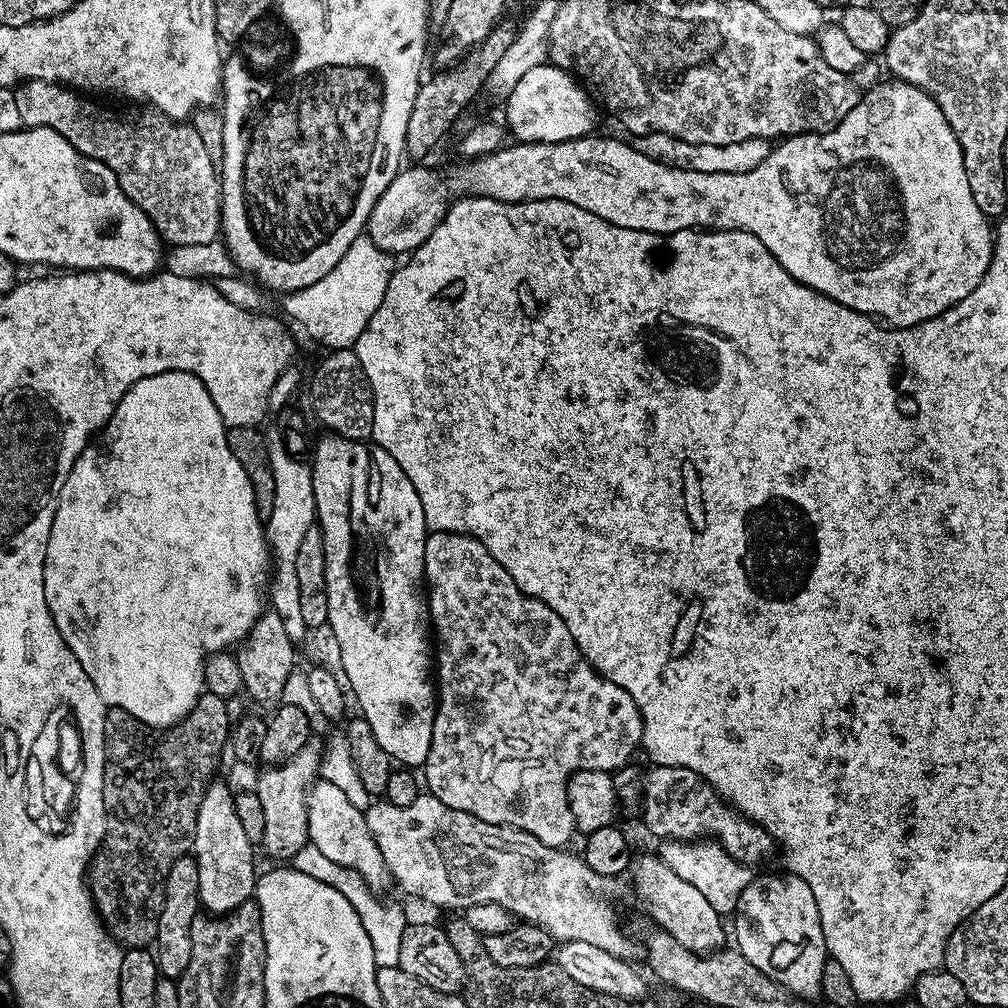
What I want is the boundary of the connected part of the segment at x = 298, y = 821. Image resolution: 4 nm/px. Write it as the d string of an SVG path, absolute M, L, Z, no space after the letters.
M309 742L305 748L298 750L298 754L294 754L284 764L265 767L263 769L265 772L257 778L256 784L254 784L254 791L258 794L258 802L262 802L262 811L266 814L266 830L264 831L262 847L276 859L276 862L291 861L293 856L298 854L298 850L302 850L302 846L309 843L307 796L309 789L312 788L314 781L317 779L321 755L321 745L319 743L316 745L316 742Z

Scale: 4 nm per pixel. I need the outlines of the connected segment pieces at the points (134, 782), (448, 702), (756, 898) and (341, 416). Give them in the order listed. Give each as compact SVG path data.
M205 690L200 693L190 714L170 728L151 728L121 708L108 708L104 713L104 811L108 817L104 840L100 844L103 854L93 856L86 883L105 928L125 949L148 948L155 941L166 874L170 874L170 866L174 866L178 858L192 852L198 808L202 806L209 784L213 783L212 771L230 744L234 720L228 717L228 707L229 701Z
M429 532L424 543L424 579L426 581L426 603L430 613L430 624L434 629L434 672L438 677L438 703L436 717L432 727L430 754L422 765L423 783L427 791L438 802L450 806L454 810L469 812L474 818L491 824L505 824L511 828L522 830L526 834L534 834L538 842L551 848L563 849L564 844L576 832L573 811L568 800L568 780L576 772L582 770L602 770L613 773L633 759L632 756L641 747L644 738L644 727L638 706L622 686L614 686L614 682L605 680L592 663L580 653L566 622L550 610L541 600L533 596L525 596L510 578L510 574L499 562L472 536L463 536L461 532Z
M787 870L779 871L772 872L769 876L756 876L748 885L745 883L739 889L734 905L735 947L750 962L754 962L754 966L758 966L758 970L762 970L766 978L774 978L774 982L786 986L786 990L790 990L801 1000L812 1002L820 996L822 966L830 958L826 938L822 934L822 922L818 918L818 902L814 902L814 894L802 878Z
M338 348L327 355L312 376L312 408L329 433L367 441L374 426L374 402L362 362L358 362L358 354L352 348Z

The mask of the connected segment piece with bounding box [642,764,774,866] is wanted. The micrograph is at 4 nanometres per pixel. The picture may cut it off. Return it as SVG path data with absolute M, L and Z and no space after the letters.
M665 764L649 769L644 772L642 821L661 841L704 842L711 838L741 866L760 864L772 848L774 852L772 835L725 802L694 770Z

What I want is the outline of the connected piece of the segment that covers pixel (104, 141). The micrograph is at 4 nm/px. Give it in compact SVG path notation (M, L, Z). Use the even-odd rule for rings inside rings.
M29 80L20 82L14 88L14 101L18 104L19 117L23 127L25 128L49 128L50 130L58 130L58 134L62 134L62 138L66 138L70 142L70 146L74 146L84 156L94 158L98 162L102 162L106 166L110 166L110 170L114 170L114 174L118 178L118 186L122 186L122 190L126 194L126 198L130 198L130 202L134 202L134 206L138 206L150 218L150 222L156 227L161 241L168 246L189 246L201 245L211 240L217 239L221 235L220 226L220 177L218 175L217 165L210 158L210 154L206 154L206 145L202 143L202 138L198 134L198 130L192 127L188 122L177 122L168 119L168 117L155 110L140 110L144 112L107 112L104 108L99 108L96 104L91 104L79 91L73 90L62 84L51 84L45 80Z

